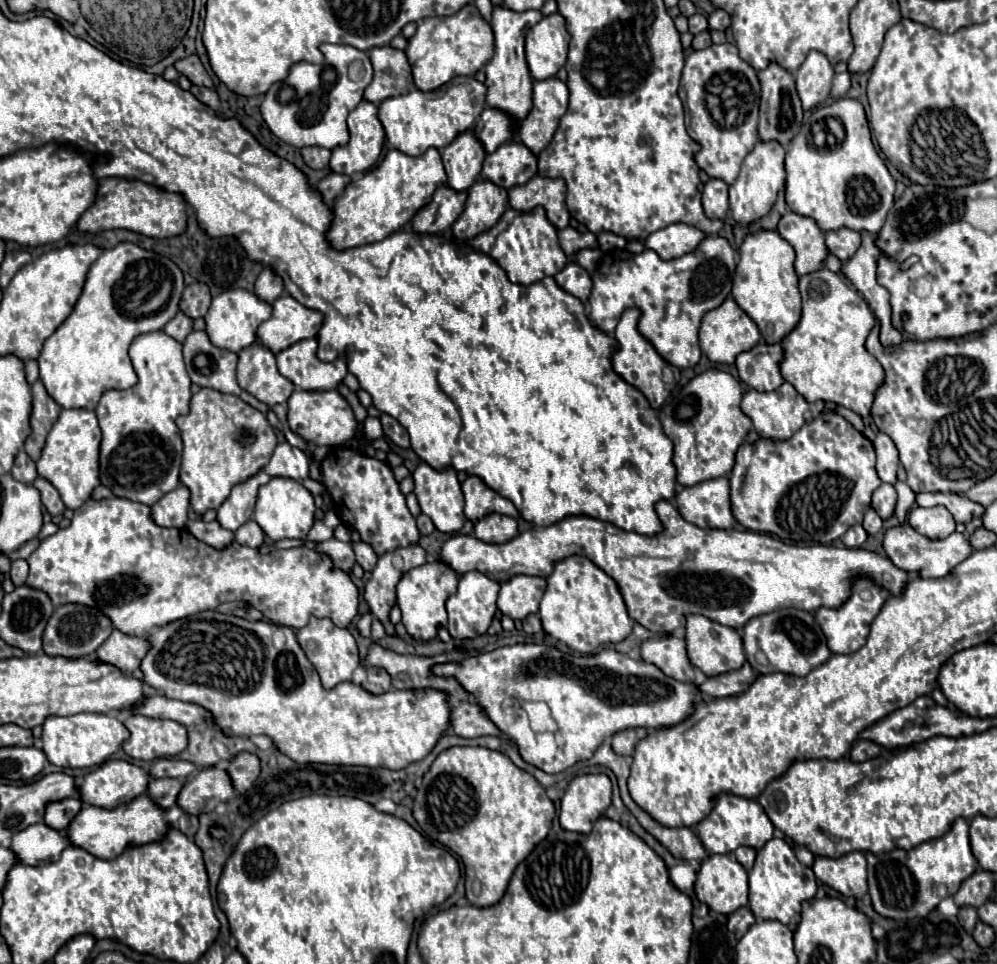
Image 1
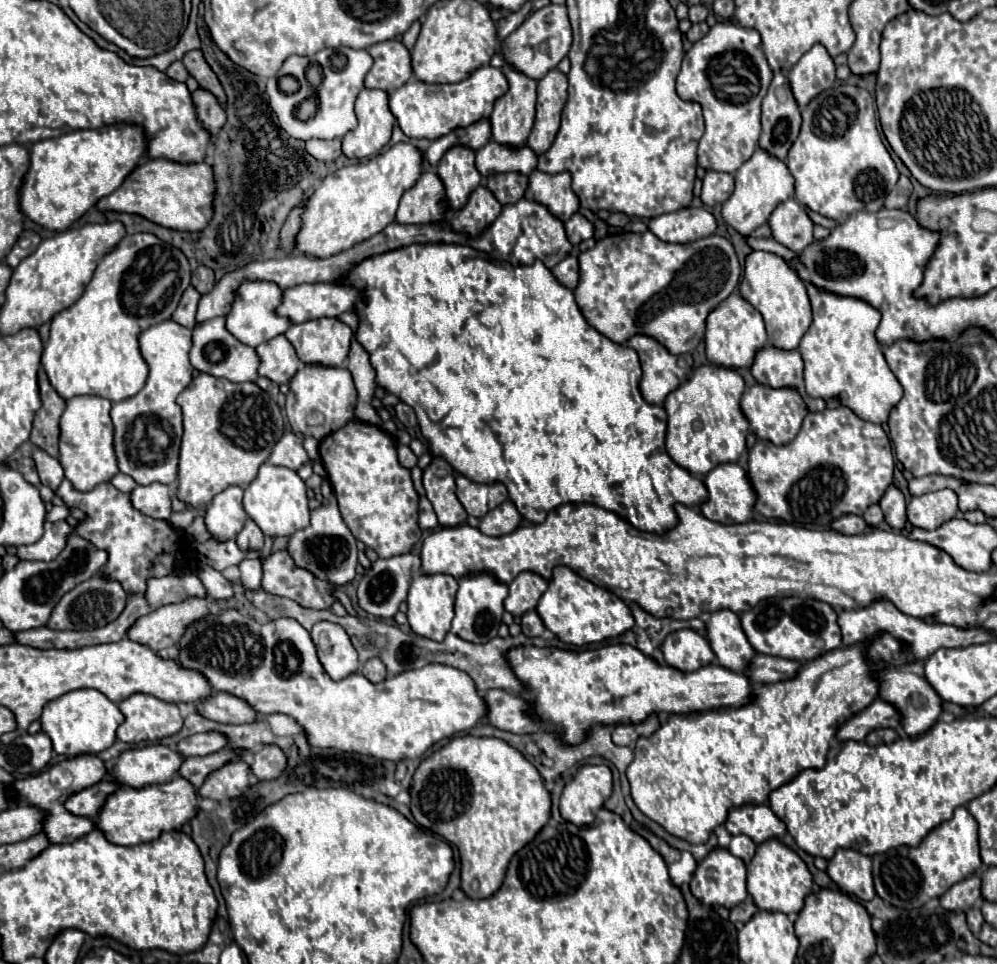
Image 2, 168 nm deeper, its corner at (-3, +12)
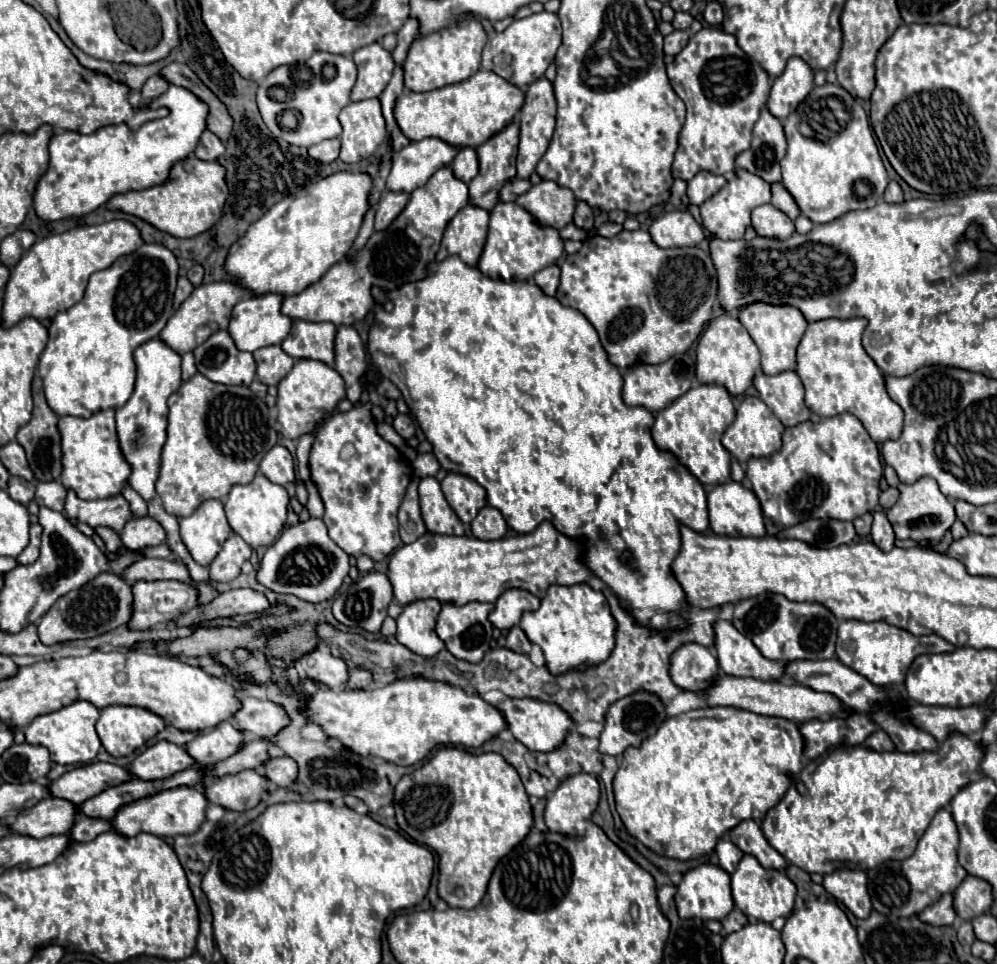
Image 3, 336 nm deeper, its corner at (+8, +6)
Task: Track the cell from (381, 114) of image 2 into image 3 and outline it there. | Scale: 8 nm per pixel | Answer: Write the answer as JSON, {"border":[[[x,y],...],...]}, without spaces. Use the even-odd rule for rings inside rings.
{"border":[[[378,99],[352,101],[340,111],[342,123],[342,149],[344,163],[358,163],[376,153],[386,139],[386,123]]]}

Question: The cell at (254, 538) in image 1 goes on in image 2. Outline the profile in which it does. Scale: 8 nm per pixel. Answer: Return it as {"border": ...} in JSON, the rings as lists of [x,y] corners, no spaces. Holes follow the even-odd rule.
{"border":[[[247,519],[245,527],[241,529],[241,533],[237,535],[235,541],[241,551],[259,551],[263,547],[263,539],[265,537],[263,537],[261,529],[251,519]]]}

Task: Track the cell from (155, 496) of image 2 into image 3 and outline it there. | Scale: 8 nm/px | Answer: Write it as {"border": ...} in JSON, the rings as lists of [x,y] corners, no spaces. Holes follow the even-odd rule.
{"border":[[[72,491],[66,497],[66,515],[78,519],[80,523],[88,523],[90,527],[110,527],[116,533],[122,533],[124,525],[134,517],[130,503],[118,493],[108,499],[82,501]]]}

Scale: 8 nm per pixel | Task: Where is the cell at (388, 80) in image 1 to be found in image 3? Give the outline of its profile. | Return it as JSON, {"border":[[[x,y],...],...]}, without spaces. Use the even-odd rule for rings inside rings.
{"border":[[[372,43],[354,53],[354,63],[358,67],[358,79],[352,89],[352,101],[380,97],[392,77],[392,53],[380,43]]]}

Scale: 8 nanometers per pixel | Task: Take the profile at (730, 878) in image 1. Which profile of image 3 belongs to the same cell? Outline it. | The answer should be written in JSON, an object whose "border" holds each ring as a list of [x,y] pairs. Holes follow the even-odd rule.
{"border":[[[712,863],[698,865],[690,871],[684,873],[682,883],[678,885],[676,891],[676,907],[682,919],[724,919],[728,911],[734,909],[734,899],[732,899],[732,889],[728,885],[728,873]]]}

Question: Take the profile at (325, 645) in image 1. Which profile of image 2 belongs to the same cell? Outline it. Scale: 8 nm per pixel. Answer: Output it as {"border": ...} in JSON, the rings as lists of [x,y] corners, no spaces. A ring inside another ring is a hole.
{"border":[[[321,621],[313,627],[311,639],[317,647],[317,657],[331,679],[339,681],[357,671],[359,659],[355,647],[341,625]]]}

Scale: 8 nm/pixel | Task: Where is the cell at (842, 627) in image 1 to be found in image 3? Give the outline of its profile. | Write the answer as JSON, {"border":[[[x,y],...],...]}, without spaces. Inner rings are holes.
{"border":[[[856,619],[842,621],[838,627],[838,639],[836,639],[838,661],[844,663],[846,667],[858,671],[872,683],[884,685],[884,687],[902,683],[904,675],[916,655],[948,653],[948,651],[954,651],[954,645],[938,635],[916,637],[916,635],[912,635],[900,627],[894,627],[890,623],[884,623],[884,621],[872,621],[872,623],[864,623],[864,621],[856,621]]]}

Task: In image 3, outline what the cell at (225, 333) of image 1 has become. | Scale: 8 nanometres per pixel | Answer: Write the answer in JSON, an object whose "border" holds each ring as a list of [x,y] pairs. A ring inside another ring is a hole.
{"border":[[[264,293],[264,295],[248,295],[232,309],[228,333],[240,351],[256,351],[266,345],[278,345],[290,331],[292,319],[280,313],[282,295],[280,293]]]}

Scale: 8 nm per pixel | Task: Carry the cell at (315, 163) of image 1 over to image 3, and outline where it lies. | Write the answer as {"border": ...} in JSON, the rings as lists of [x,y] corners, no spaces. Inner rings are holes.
{"border":[[[328,139],[318,145],[312,145],[308,149],[308,155],[312,155],[312,159],[320,163],[332,163],[338,159],[338,151],[340,151],[340,139]]]}

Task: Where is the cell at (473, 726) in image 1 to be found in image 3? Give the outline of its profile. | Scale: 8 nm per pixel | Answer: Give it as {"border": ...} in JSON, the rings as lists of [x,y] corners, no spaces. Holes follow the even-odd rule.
{"border":[[[504,699],[496,705],[508,725],[508,731],[522,743],[526,745],[530,751],[552,751],[556,749],[564,735],[568,733],[568,727],[572,725],[570,717],[566,715],[566,711],[562,711],[558,705],[552,703],[542,703],[536,699]]]}

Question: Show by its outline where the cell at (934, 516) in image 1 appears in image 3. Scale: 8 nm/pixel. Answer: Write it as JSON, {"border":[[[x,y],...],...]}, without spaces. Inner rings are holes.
{"border":[[[924,477],[920,481],[916,481],[914,485],[898,485],[900,489],[900,499],[894,507],[888,509],[888,519],[894,527],[894,533],[898,539],[930,539],[934,543],[938,543],[944,533],[952,527],[954,519],[956,519],[956,511],[952,501],[942,495],[942,491],[938,489],[938,483],[932,477]]]}

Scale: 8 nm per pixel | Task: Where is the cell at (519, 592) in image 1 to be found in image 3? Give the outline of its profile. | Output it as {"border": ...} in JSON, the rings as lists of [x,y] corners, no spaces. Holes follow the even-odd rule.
{"border":[[[506,589],[494,609],[490,611],[490,621],[498,629],[510,629],[520,623],[524,611],[534,611],[540,607],[540,599],[524,589]]]}

